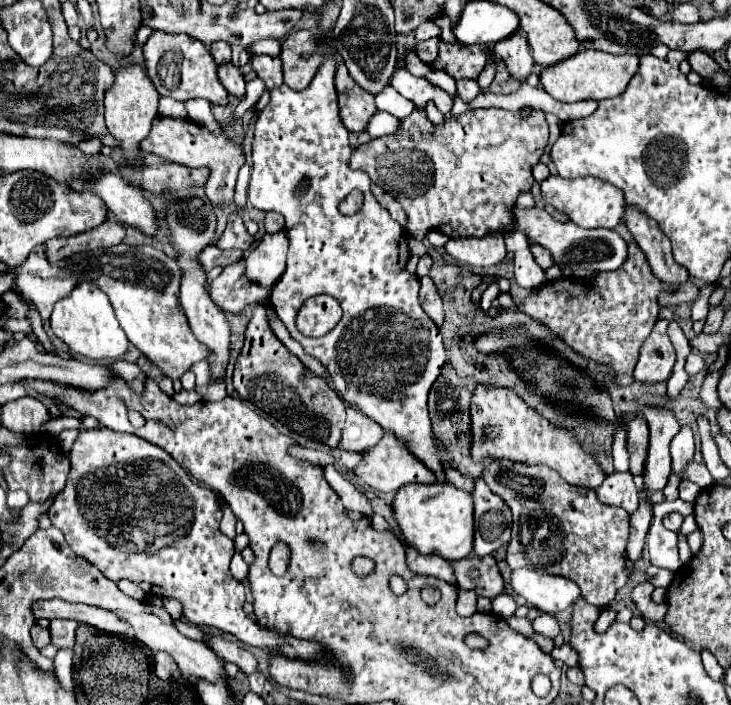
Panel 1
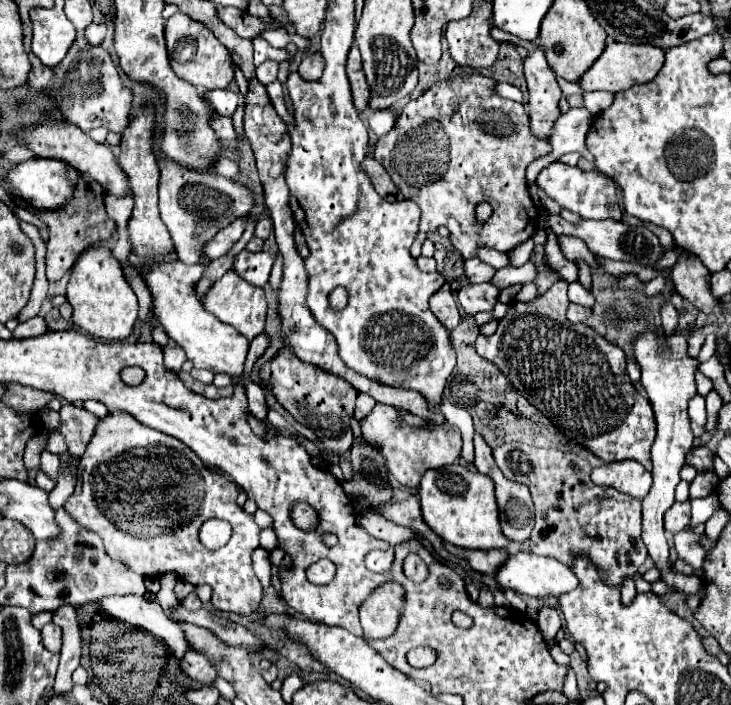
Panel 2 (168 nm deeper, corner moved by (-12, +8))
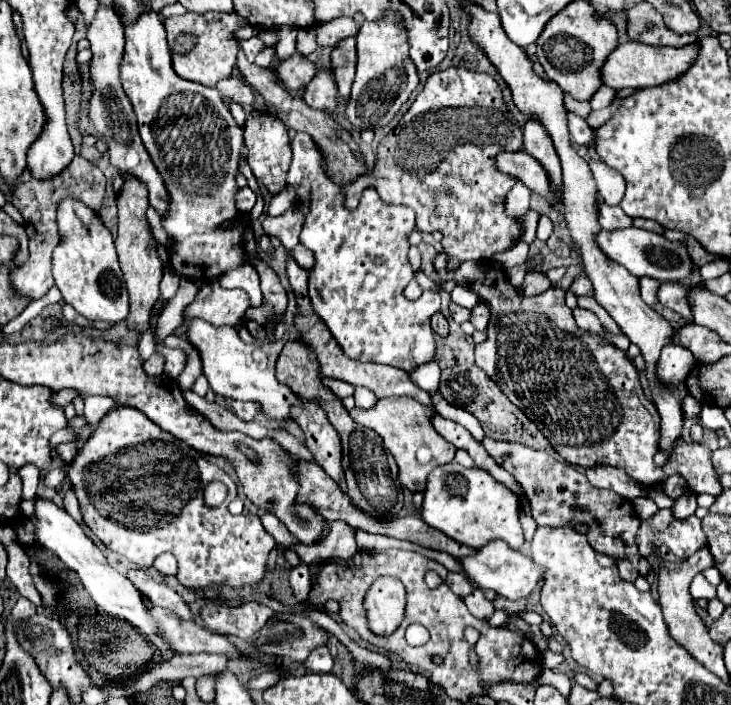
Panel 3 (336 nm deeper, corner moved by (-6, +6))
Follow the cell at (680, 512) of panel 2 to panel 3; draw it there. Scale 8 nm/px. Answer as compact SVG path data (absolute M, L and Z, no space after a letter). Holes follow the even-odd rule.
M658 510L654 518L640 522L638 552L640 556L648 558L652 550L660 544L666 544L678 558L686 560L696 550L706 546L707 540L696 516L690 516L686 520L674 520L672 510Z

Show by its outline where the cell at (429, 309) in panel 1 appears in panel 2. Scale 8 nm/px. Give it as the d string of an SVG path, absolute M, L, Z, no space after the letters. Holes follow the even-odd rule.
M446 282L440 292L436 292L432 298L430 298L430 310L434 312L434 316L448 328L456 328L458 322L460 322L460 314L458 314L458 304L452 296L452 290L450 290L450 284Z

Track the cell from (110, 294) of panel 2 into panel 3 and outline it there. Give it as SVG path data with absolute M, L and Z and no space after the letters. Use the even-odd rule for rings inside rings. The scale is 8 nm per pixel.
M64 198L58 204L60 242L52 254L52 274L64 302L74 306L88 320L122 322L128 316L128 290L118 264L112 232L104 226L100 214L76 198Z

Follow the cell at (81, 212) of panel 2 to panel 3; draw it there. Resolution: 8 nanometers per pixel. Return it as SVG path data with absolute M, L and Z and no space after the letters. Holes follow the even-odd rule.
M76 156L66 170L56 174L54 178L46 180L30 180L30 182L16 182L10 188L10 200L12 204L20 210L24 216L24 228L28 234L28 244L30 244L30 258L22 266L12 266L10 272L10 282L12 288L16 290L18 298L28 298L30 302L42 298L52 286L52 250L60 242L58 230L56 230L56 210L60 200L66 196L76 196L80 202L90 206L92 210L100 210L102 198L106 190L106 178L100 172L100 168L92 162L88 162L82 156Z

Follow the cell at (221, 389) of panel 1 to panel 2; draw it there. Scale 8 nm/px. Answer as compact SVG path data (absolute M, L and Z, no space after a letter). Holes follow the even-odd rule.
M234 270L226 272L220 280L216 280L212 284L212 288L208 290L208 296L202 298L202 304L218 320L222 320L224 324L230 324L242 336L246 336L248 342L252 342L264 330L264 320L266 320L266 298L264 298L264 290L262 288L256 288L254 284L248 284L244 278L236 276Z

